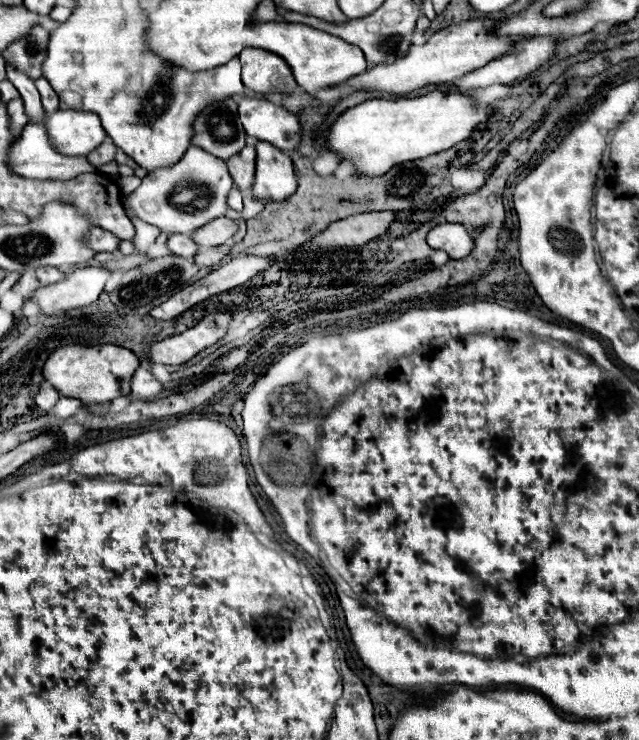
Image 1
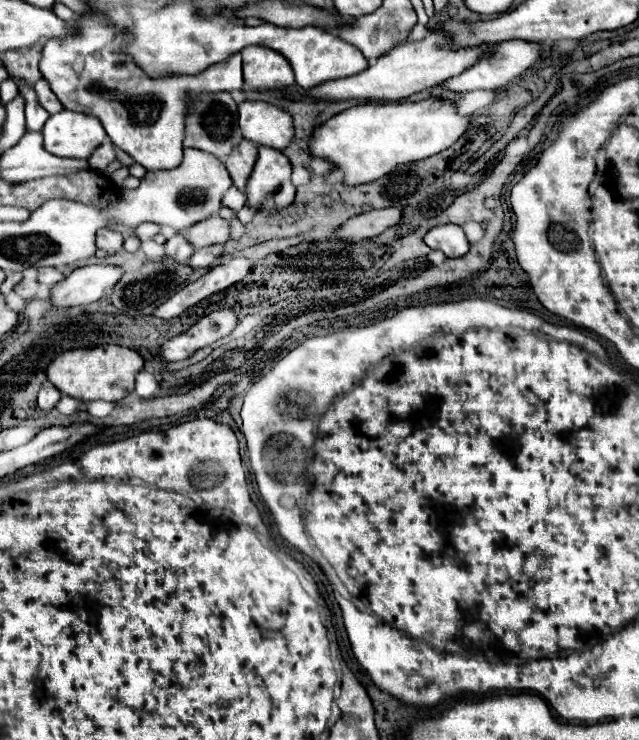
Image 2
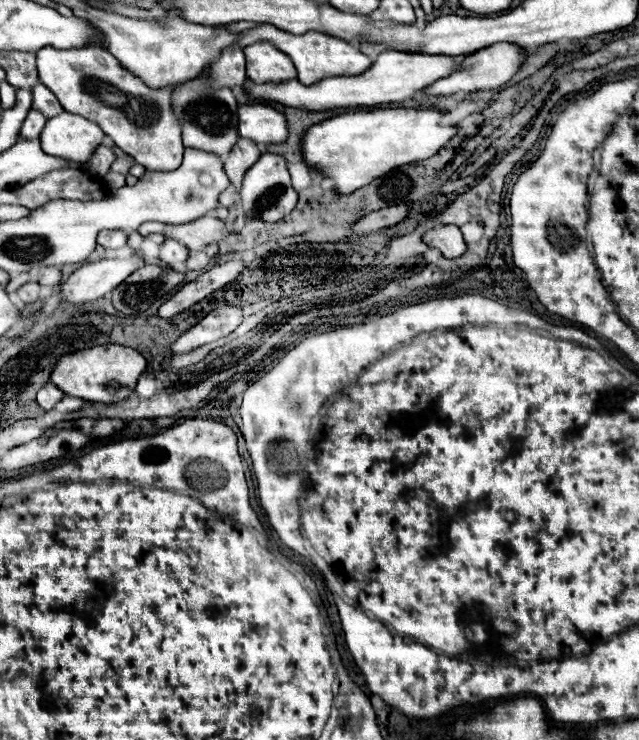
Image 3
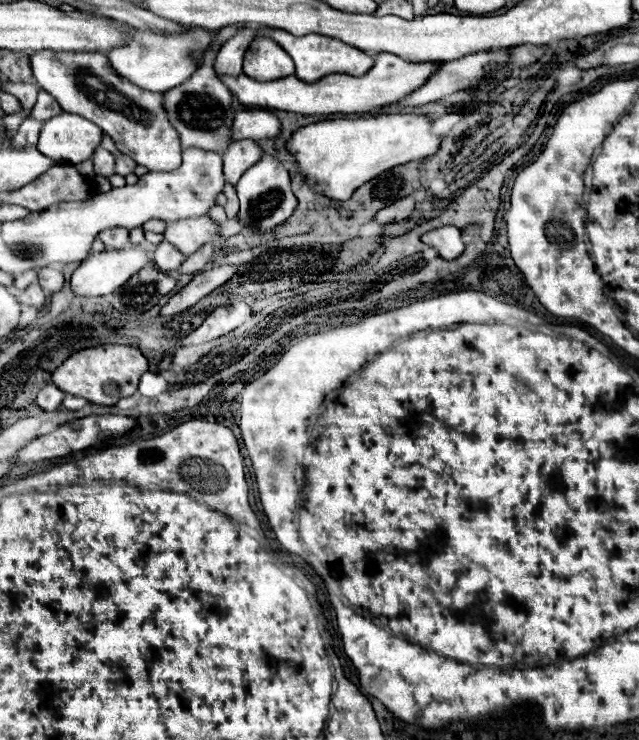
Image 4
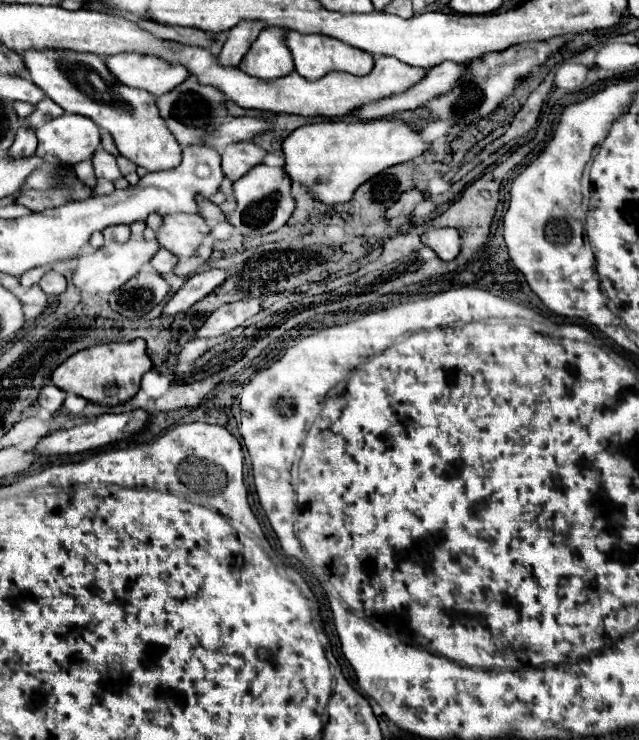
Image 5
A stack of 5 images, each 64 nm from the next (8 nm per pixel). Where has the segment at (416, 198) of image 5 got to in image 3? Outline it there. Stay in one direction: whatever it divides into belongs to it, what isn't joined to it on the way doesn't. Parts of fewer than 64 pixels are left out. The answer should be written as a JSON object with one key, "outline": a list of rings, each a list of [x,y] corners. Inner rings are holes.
{"outline":[[[396,204],[396,206],[388,206],[382,208],[378,212],[372,212],[368,216],[364,216],[364,220],[360,218],[354,226],[356,234],[364,234],[364,232],[376,232],[380,228],[388,228],[394,226],[398,222],[402,222],[410,212],[410,204]]]}

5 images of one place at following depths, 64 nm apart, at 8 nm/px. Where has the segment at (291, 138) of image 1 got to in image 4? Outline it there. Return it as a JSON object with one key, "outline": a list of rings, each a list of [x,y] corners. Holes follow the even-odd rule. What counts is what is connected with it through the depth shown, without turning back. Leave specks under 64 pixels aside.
{"outline":[[[244,110],[236,113],[230,128],[230,140],[264,140],[280,134],[280,120],[268,110]]]}

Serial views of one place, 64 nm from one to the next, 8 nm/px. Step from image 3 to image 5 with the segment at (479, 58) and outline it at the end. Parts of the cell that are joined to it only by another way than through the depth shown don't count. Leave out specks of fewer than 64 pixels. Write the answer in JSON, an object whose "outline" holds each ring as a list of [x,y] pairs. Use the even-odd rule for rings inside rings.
{"outline":[[[452,62],[438,64],[436,68],[428,70],[426,76],[418,84],[408,88],[406,92],[364,104],[350,114],[368,122],[368,120],[378,120],[378,118],[394,114],[394,112],[414,110],[420,104],[426,104],[430,98],[446,94],[450,88],[454,88],[466,68],[468,68],[468,62],[464,62],[464,64],[452,64]]]}

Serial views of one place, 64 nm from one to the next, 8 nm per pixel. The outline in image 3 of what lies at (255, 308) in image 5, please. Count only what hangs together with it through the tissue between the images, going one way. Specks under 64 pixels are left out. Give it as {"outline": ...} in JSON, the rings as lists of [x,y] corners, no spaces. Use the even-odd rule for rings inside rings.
{"outline":[[[222,306],[214,312],[210,312],[200,324],[184,332],[174,344],[172,344],[172,354],[184,354],[190,352],[202,344],[216,342],[224,338],[226,334],[234,332],[242,322],[242,308],[240,306]]]}

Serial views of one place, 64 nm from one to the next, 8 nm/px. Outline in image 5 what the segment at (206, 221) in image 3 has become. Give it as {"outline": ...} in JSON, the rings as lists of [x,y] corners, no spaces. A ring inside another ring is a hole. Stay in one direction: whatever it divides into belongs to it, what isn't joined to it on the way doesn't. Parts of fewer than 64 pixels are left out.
{"outline":[[[178,212],[172,216],[164,216],[162,226],[156,230],[158,242],[178,258],[192,256],[208,234],[210,228],[202,216]]]}

